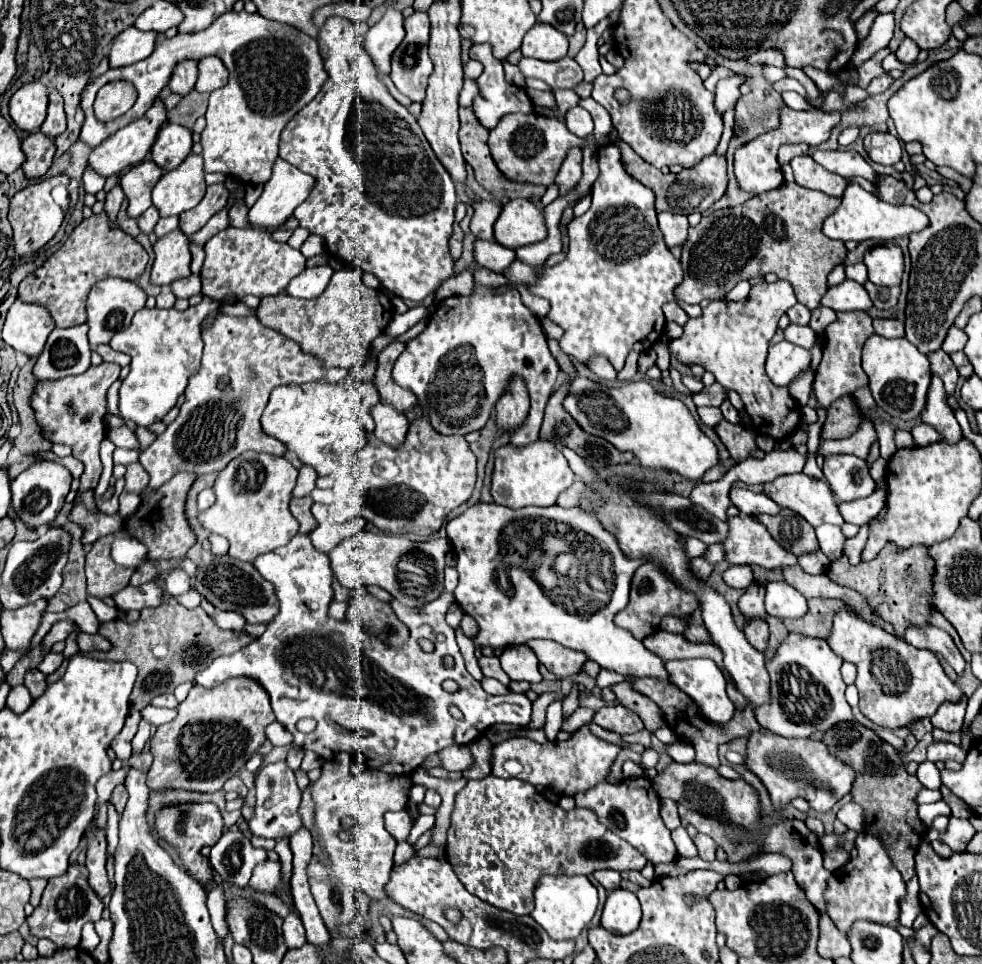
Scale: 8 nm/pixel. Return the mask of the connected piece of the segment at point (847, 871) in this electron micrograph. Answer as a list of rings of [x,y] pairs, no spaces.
[[[859,832],[855,846],[859,848],[859,856],[831,874],[827,892],[823,894],[827,900],[827,914],[841,932],[849,932],[855,920],[871,920],[877,924],[895,926],[899,920],[899,902],[905,898],[907,890],[899,870],[887,856],[881,832]]]

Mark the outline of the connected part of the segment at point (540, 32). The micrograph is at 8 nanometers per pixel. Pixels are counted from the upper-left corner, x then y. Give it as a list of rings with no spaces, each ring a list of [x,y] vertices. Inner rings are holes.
[[[537,22],[523,38],[523,56],[545,62],[555,62],[567,54],[567,36],[559,34],[553,26]]]

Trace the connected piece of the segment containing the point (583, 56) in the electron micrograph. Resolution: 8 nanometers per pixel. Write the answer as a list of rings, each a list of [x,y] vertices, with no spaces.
[[[601,20],[599,24],[595,24],[595,28],[587,30],[587,42],[585,46],[579,50],[579,54],[575,56],[577,64],[581,66],[585,80],[593,82],[599,74],[601,74],[601,66],[599,66],[599,52],[597,52],[597,40],[603,34],[603,30],[609,28],[609,20]]]

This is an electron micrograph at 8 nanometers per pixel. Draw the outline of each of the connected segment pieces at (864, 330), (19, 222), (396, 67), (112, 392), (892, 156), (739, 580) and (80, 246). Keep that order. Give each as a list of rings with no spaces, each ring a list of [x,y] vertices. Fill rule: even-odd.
[[[837,312],[837,320],[827,326],[825,330],[825,346],[823,346],[823,360],[815,374],[813,392],[817,400],[829,408],[831,402],[839,400],[841,396],[853,394],[855,388],[865,386],[867,374],[861,368],[861,348],[865,340],[873,334],[873,324],[867,312]]]
[[[57,174],[57,176],[51,176],[51,178],[45,178],[45,180],[39,180],[23,190],[19,190],[13,198],[11,198],[11,208],[9,208],[9,222],[13,226],[13,240],[15,240],[15,250],[19,256],[27,256],[27,254],[33,254],[37,252],[39,248],[43,248],[59,230],[63,218],[65,218],[65,210],[55,204],[53,196],[51,196],[51,190],[57,186],[57,184],[65,184],[69,182],[69,176],[67,174]]]
[[[415,12],[405,18],[405,32],[403,42],[391,56],[389,76],[403,96],[413,102],[423,102],[427,78],[433,72],[433,64],[427,54],[429,16],[425,12]]]
[[[117,380],[117,382],[109,388],[109,394],[107,394],[107,408],[109,408],[109,412],[111,412],[113,416],[119,416],[119,418],[121,418],[121,414],[119,414],[119,386],[121,386],[121,382]]]
[[[871,132],[865,136],[865,150],[873,162],[893,166],[901,160],[901,144],[889,132]]]
[[[729,566],[723,572],[723,580],[731,588],[747,588],[753,582],[753,572],[749,566]]]
[[[105,212],[99,216],[93,214],[71,232],[67,242],[57,252],[53,252],[41,268],[21,282],[19,298],[23,302],[47,306],[57,328],[79,326],[87,320],[86,300],[91,286],[109,276],[135,282],[143,274],[147,260],[149,256],[141,244],[121,230],[111,230]]]

